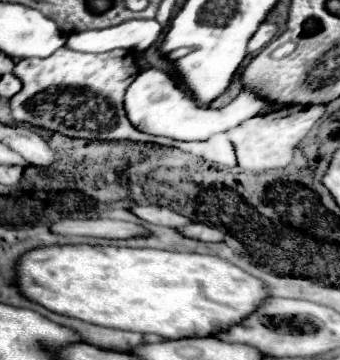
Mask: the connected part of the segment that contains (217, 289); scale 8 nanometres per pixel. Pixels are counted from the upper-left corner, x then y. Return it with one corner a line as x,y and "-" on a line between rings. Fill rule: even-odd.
65,245
41,247
19,259
19,289
27,299
47,307
53,313
69,315
87,323
137,331
157,333
163,339
185,337
213,337
221,329
235,327
241,317
253,315
271,291
265,281
249,275
241,267
217,255
199,253
171,253
161,249
129,249
103,245

